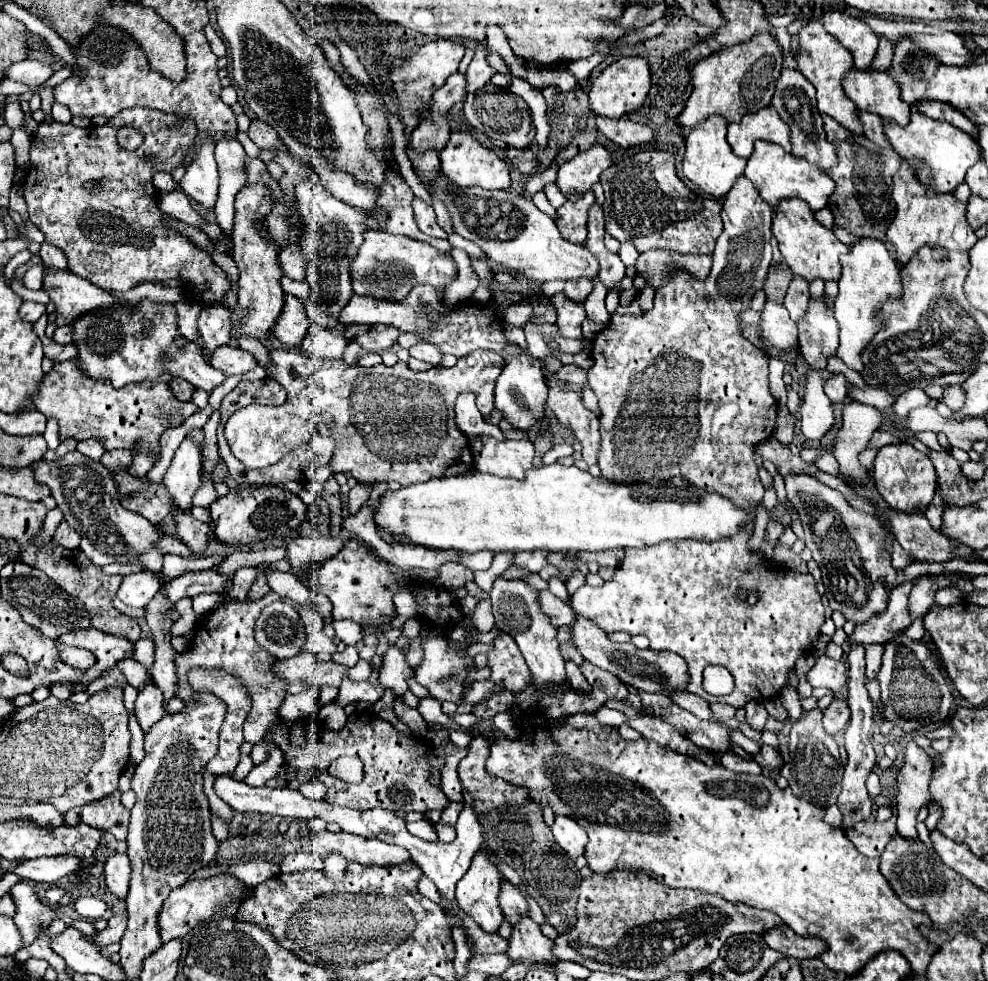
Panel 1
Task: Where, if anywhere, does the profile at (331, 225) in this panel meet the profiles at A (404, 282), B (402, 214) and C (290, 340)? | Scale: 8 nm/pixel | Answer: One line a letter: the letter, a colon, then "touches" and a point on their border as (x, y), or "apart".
A: touches (355, 256)
B: touches (384, 214)
C: touches (306, 313)

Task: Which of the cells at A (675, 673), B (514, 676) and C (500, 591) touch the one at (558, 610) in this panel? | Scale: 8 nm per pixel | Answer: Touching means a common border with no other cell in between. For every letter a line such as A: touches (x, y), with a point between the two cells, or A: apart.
A: touches (575, 620)
B: apart
C: touches (545, 613)

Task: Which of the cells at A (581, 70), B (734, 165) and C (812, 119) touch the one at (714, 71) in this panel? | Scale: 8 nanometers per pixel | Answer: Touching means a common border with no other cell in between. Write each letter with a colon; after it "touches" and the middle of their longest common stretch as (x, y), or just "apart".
A: apart
B: touches (711, 116)
C: touches (774, 86)

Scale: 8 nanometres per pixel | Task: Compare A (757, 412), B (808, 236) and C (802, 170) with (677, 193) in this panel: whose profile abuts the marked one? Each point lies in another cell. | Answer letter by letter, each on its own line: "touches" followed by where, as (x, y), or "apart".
A: touches (721, 230)
B: apart
C: apart

